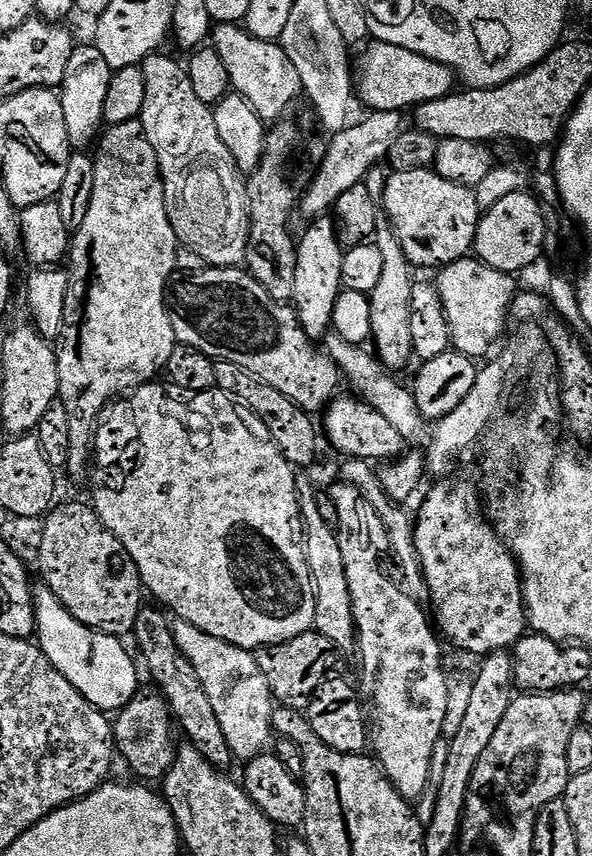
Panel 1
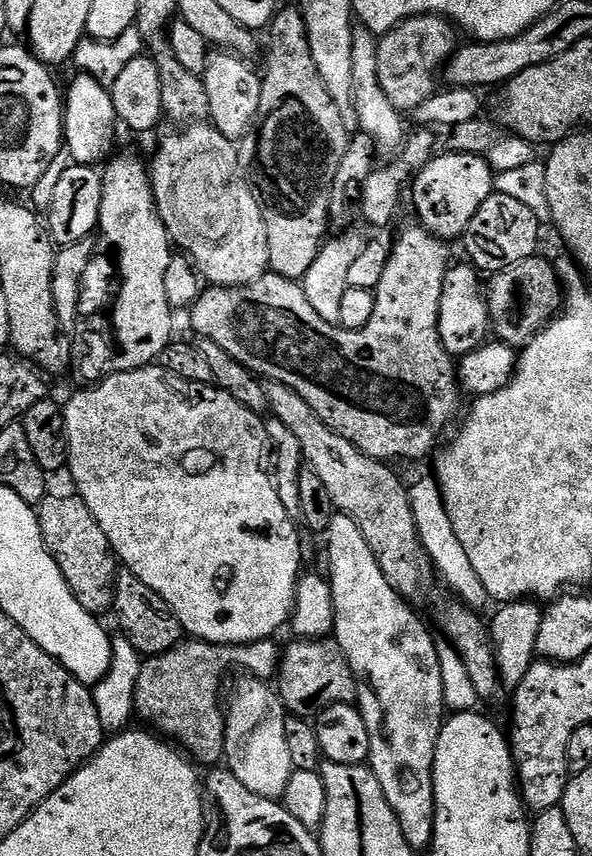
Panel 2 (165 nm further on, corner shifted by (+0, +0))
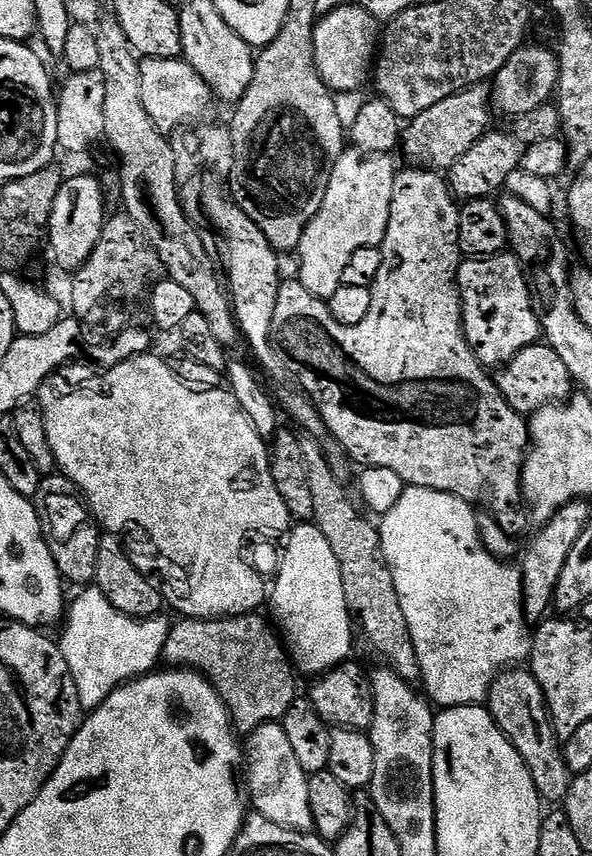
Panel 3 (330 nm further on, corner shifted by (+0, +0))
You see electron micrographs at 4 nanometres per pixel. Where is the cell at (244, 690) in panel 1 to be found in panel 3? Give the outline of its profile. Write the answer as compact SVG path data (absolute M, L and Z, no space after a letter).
M273 722L263 724L247 733L246 736L246 792L250 797L250 804L254 807L255 815L270 818L278 826L286 826L286 830L295 832L312 832L314 828L314 814L310 802L310 786L308 785L309 773L302 770L290 741L286 738L283 723Z

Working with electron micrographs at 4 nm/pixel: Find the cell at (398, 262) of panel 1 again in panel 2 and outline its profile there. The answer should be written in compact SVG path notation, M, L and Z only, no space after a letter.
M363 26L352 29L353 46L351 47L351 75L353 78L353 108L357 112L359 131L369 135L376 144L376 151L381 157L391 157L404 147L406 139L405 117L401 111L391 104L378 80L378 48L377 33Z

